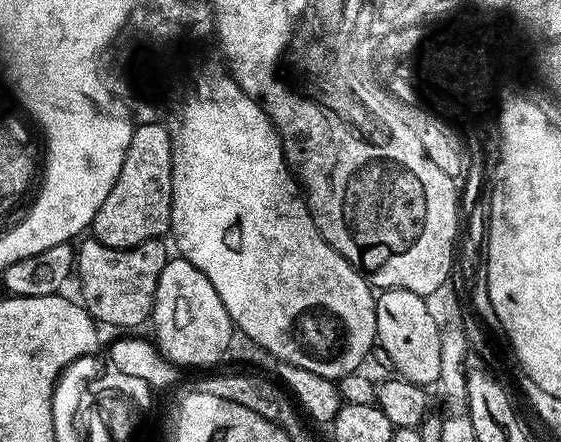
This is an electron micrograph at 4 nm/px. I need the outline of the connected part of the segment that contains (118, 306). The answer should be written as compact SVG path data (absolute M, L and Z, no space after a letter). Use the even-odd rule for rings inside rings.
M94 238L81 239L76 248L75 279L80 279L80 296L93 320L120 330L136 330L152 314L158 278L170 253L163 239L147 240L133 248L111 248ZM84 240L84 241L83 241ZM104 323L104 324L103 324Z

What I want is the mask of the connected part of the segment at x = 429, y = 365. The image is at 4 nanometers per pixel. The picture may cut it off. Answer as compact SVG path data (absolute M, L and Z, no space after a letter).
M397 288L383 289L376 296L376 338L379 347L384 347L389 362L410 383L429 386L439 381L442 370L441 331L441 325L436 323L427 310L425 297Z

